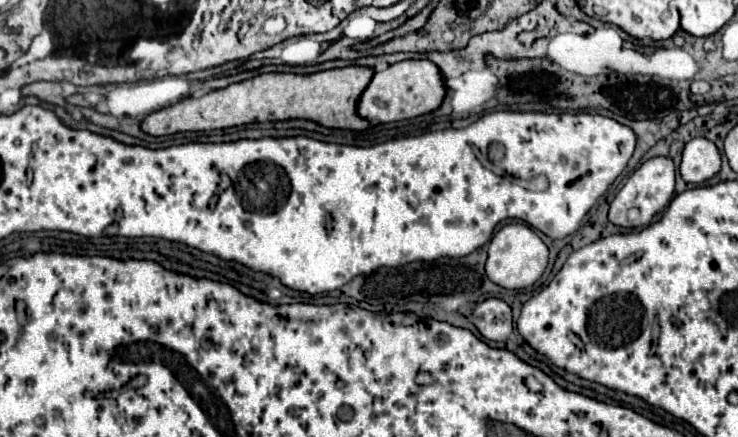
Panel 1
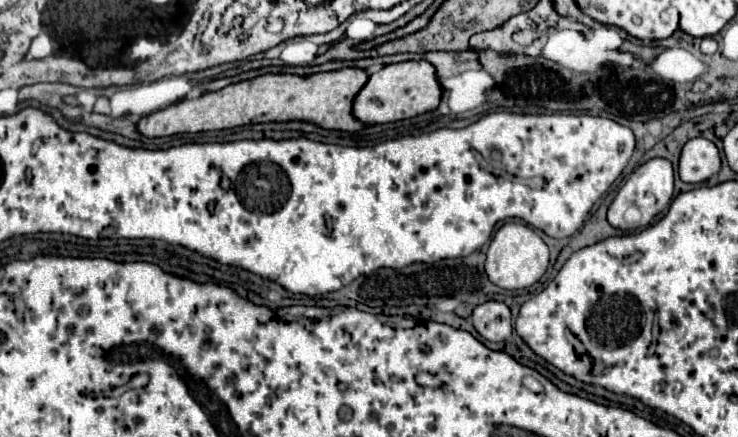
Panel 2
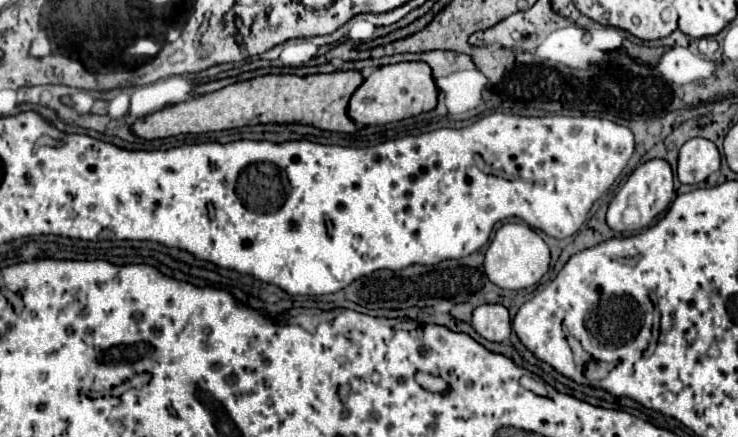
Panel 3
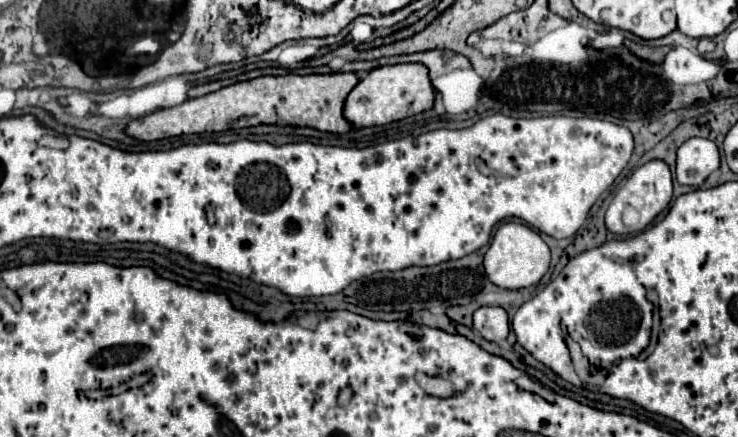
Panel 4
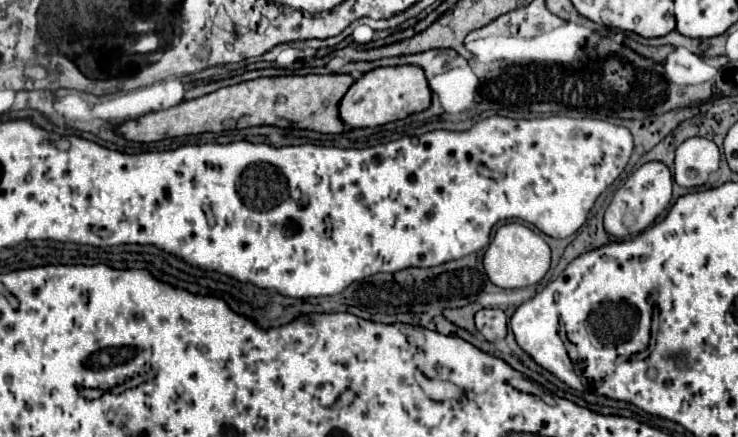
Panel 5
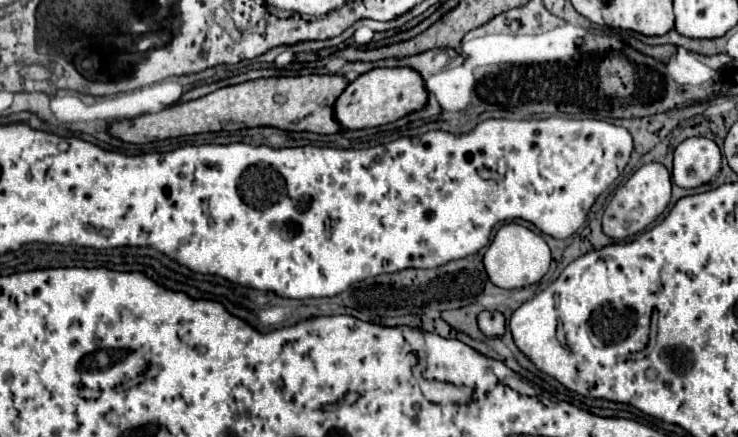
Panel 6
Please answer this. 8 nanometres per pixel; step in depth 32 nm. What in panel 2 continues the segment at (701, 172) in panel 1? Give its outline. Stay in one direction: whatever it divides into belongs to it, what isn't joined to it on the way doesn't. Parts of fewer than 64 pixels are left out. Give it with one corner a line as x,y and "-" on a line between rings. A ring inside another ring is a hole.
692,138
684,144
678,164
682,182
700,184
720,170
720,152
714,142
706,138

